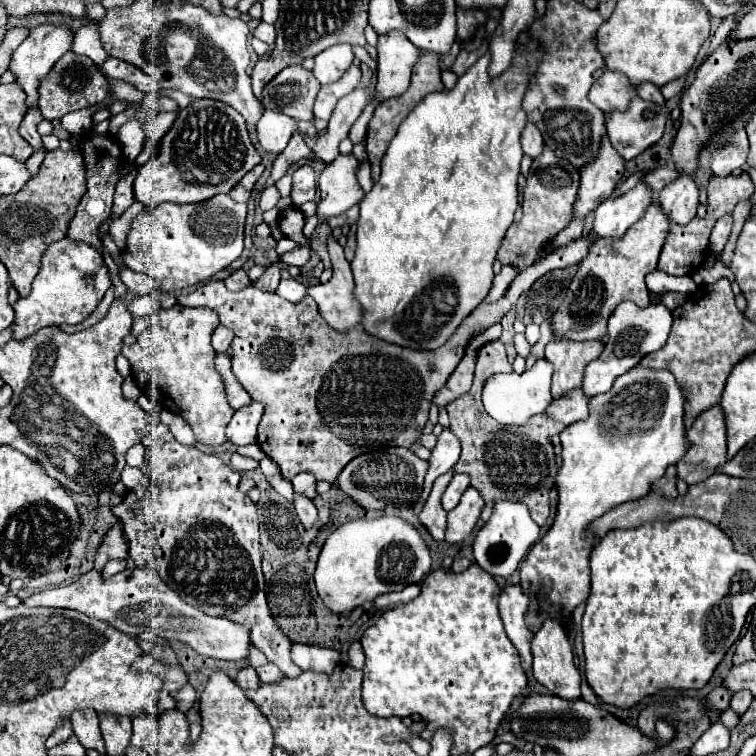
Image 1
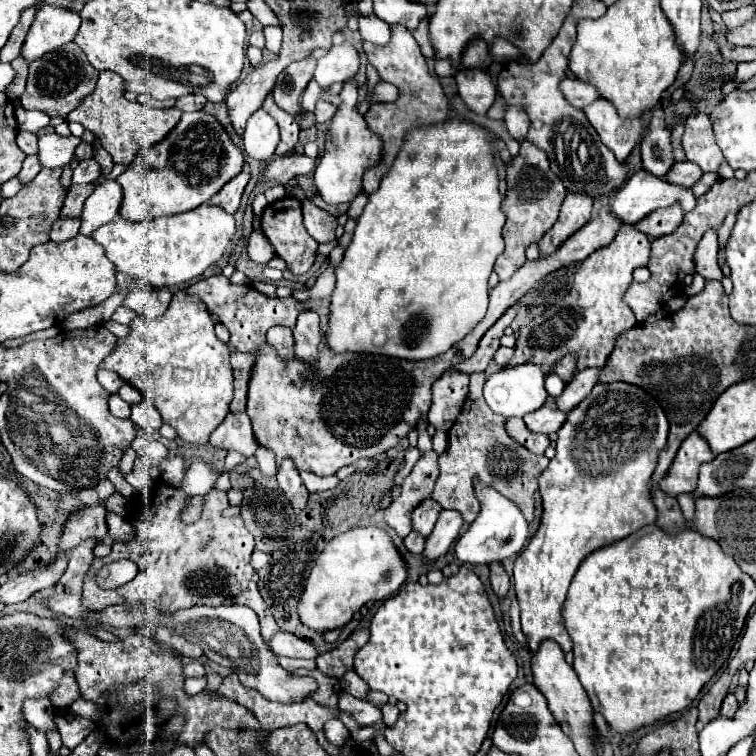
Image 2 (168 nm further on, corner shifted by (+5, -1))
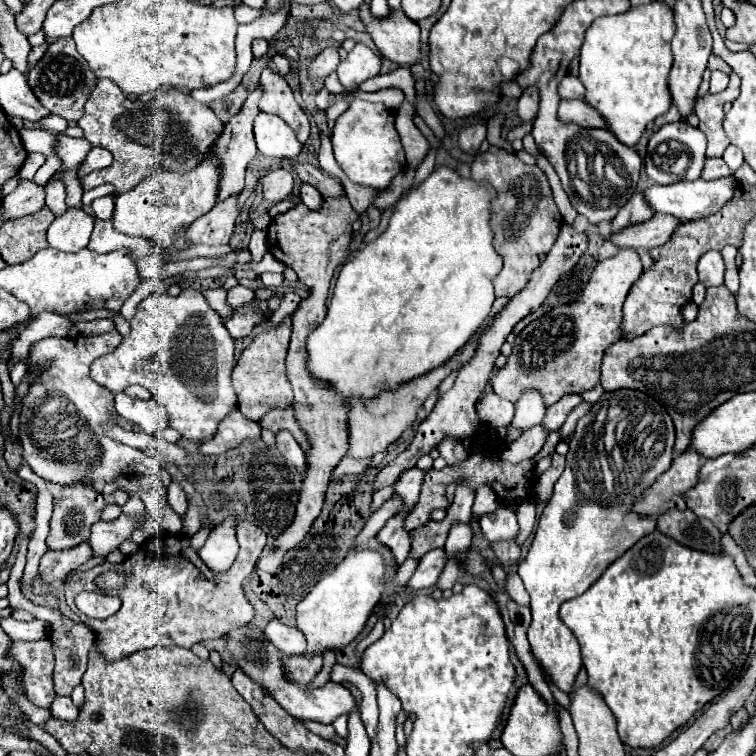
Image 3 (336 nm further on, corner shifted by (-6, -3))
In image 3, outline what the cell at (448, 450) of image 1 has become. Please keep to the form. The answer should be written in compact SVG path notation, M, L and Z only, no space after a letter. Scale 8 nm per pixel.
M404 516L390 518L386 522L386 526L376 536L376 540L392 552L392 556L396 560L396 566L400 566L408 556L408 536L410 534L402 530L402 520L404 520Z

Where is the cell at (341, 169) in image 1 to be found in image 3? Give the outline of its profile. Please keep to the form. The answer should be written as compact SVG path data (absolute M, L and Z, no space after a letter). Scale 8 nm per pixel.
M360 98L350 102L350 108L338 116L332 130L334 156L346 176L362 186L372 186L376 190L386 190L392 178L406 168L404 148L400 136L394 128L394 112L384 104L364 102Z

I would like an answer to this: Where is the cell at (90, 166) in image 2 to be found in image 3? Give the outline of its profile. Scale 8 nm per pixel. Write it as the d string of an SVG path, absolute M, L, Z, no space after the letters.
M98 80L96 88L86 100L86 112L78 120L78 126L84 130L84 138L92 146L106 148L114 156L110 166L90 172L82 180L82 186L94 188L100 184L112 184L116 188L116 196L140 184L154 170L194 170L224 132L224 124L216 118L216 114L188 94L180 98L180 102L174 100L172 106L162 106L158 102L152 102L150 106L140 100L128 100L124 92L120 92L120 88L116 88L116 84L110 80Z

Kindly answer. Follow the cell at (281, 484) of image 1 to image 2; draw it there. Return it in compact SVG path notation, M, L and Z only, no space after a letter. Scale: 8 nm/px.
M257 448L257 452L255 452L255 458L257 458L257 462L259 462L259 468L261 468L261 472L265 474L265 476L275 476L277 474L277 466L275 466L275 458L273 458L273 452L271 450L265 450L265 448Z

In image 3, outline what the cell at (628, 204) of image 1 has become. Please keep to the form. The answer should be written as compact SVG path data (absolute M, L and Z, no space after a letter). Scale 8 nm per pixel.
M732 176L728 178L718 178L718 180L694 180L694 182L676 182L670 186L652 186L646 190L646 200L648 204L656 210L656 212L664 212L664 214L672 214L682 222L688 220L700 220L706 218L710 214L716 214L726 202L732 200L736 190L736 182Z

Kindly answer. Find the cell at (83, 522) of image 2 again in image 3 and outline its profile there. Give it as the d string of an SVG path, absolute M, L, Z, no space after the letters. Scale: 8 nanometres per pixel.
M70 484L70 486L62 486L62 496L54 498L54 510L52 510L52 518L50 518L50 534L46 538L46 546L48 550L68 550L74 548L82 542L88 540L90 536L90 526L96 524L100 520L100 512L106 506L102 494L98 494L92 484Z

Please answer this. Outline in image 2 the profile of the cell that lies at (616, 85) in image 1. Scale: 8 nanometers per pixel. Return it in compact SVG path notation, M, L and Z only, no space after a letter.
M567 78L565 82L561 82L561 90L563 90L565 98L577 108L585 108L601 98L601 94L595 86L591 86L589 82L581 82L577 78Z

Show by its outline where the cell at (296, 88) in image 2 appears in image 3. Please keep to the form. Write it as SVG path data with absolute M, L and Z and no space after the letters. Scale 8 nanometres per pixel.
M328 46L328 48L324 48L324 50L316 56L314 64L308 68L312 80L316 80L316 78L324 80L332 70L336 70L338 62L340 62L340 60L338 60L338 46Z

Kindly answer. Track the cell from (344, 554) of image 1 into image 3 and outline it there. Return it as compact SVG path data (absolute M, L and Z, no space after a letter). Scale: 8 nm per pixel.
M354 550L352 554L348 554L334 568L334 572L324 576L296 606L296 628L308 642L304 656L314 656L310 652L318 646L322 650L342 650L344 646L348 646L362 632L368 616L372 614L384 592L386 568L382 556L372 550Z

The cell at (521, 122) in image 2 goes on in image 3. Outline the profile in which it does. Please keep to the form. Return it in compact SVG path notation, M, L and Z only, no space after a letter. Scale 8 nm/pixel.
M536 86L526 88L524 94L518 100L518 116L520 116L522 122L528 122L528 120L536 118L536 114L538 114L538 102L540 102L538 88Z

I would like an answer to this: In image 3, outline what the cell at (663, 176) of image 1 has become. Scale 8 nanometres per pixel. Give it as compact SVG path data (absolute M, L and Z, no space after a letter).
M708 158L704 172L702 172L702 178L714 180L714 178L724 178L724 176L730 176L730 168L726 166L726 162L722 158Z

